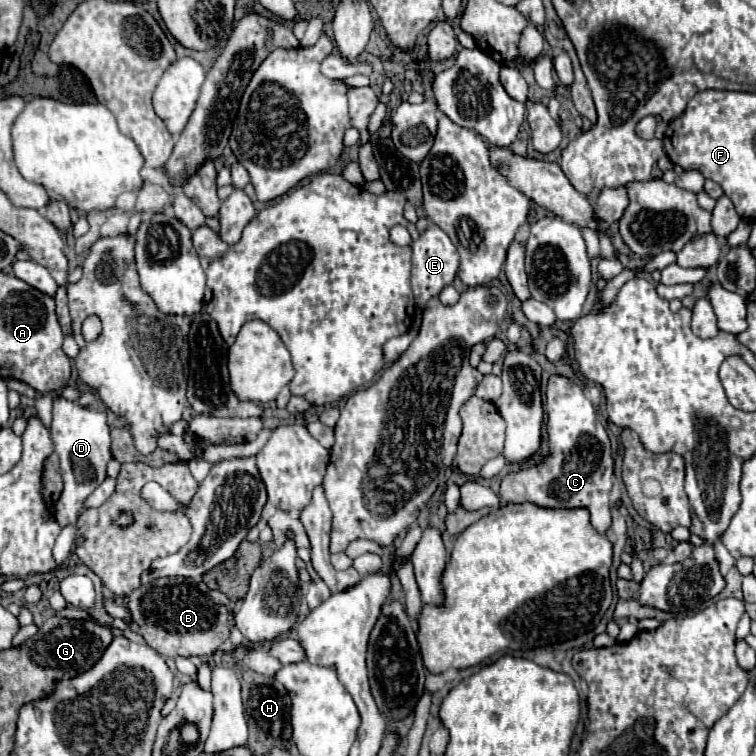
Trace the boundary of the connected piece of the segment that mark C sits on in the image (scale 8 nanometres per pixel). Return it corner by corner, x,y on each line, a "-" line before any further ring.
550,376
546,386
546,414
548,438
552,456
544,458
532,468
512,472
502,480
500,498
504,504
532,502
546,508
574,508
586,506
596,530
610,528
610,488
612,488
612,450
610,438
600,424
592,402
584,390
566,376

